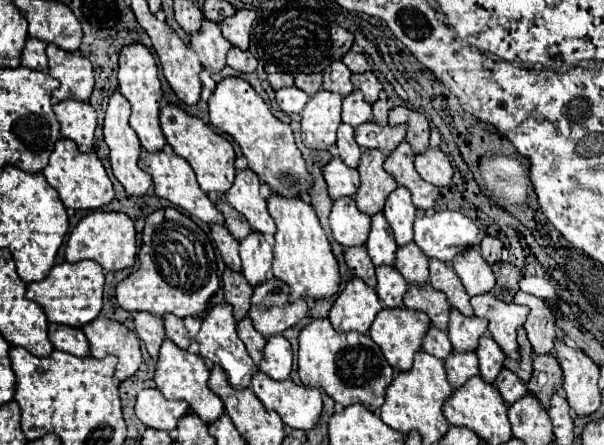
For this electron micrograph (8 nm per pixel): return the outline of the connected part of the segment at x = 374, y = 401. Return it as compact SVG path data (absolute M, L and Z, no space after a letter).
M317 318L299 332L299 378L305 386L321 386L337 404L363 404L375 412L385 398L385 386L393 378L393 368L387 364L381 348L361 332L337 332L327 318Z

